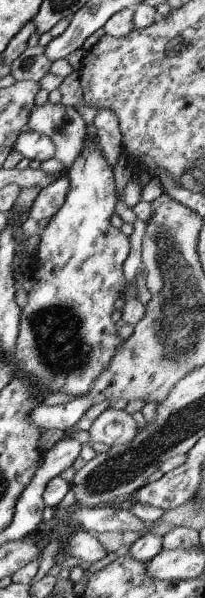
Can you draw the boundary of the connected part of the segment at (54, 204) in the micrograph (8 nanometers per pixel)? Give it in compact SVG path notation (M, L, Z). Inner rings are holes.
M65 175L58 177L58 179L56 179L54 183L48 185L48 187L40 189L28 210L29 217L32 217L34 221L52 217L62 205L67 189L68 178Z

